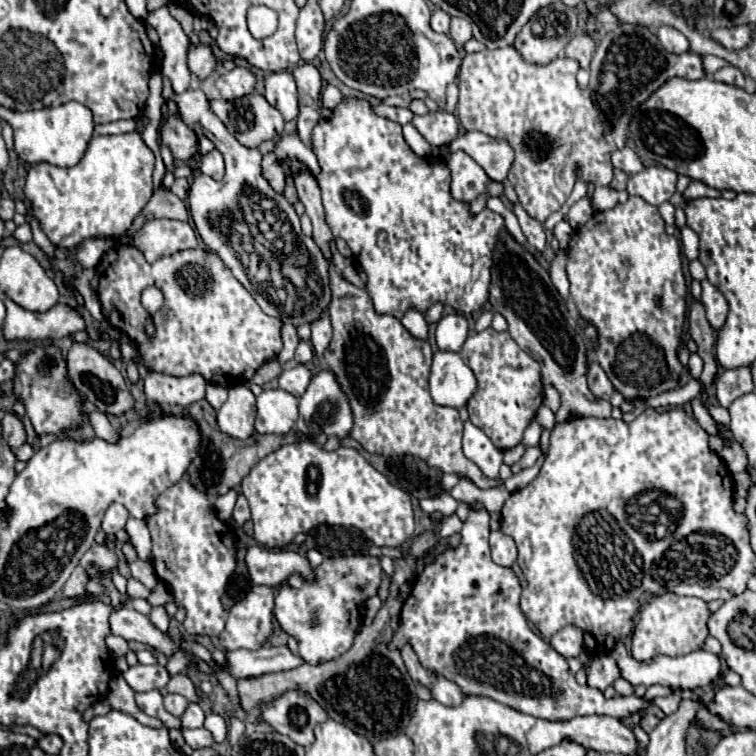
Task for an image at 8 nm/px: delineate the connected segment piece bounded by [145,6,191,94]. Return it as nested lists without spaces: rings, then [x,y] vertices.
[[[165,6],[151,12],[145,22],[151,24],[161,38],[161,50],[163,50],[161,74],[171,80],[175,94],[183,94],[191,82],[191,72],[187,66],[187,48],[189,48],[187,34]]]

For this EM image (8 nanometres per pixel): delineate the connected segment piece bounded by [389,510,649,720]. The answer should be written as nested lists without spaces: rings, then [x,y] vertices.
[[[471,510],[461,530],[461,544],[437,556],[415,580],[409,596],[403,602],[399,628],[393,632],[389,648],[401,650],[409,644],[423,668],[455,682],[461,688],[463,696],[487,696],[535,718],[567,720],[587,714],[607,714],[613,718],[623,718],[631,716],[633,712],[645,710],[649,702],[643,698],[617,696],[605,700],[599,690],[579,686],[575,676],[569,672],[567,660],[527,626],[527,618],[519,608],[519,596],[521,584],[517,574],[511,568],[501,568],[491,560],[489,512]]]

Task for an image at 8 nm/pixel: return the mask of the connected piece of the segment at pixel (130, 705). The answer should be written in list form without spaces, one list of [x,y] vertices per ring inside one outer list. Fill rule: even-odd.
[[[115,672],[113,678],[111,678],[111,682],[109,682],[109,694],[107,694],[111,706],[113,706],[115,710],[123,710],[123,712],[135,716],[135,718],[137,718],[141,724],[145,724],[145,726],[151,726],[151,728],[165,726],[159,718],[153,718],[153,716],[147,716],[145,712],[141,712],[141,710],[137,708],[135,700],[133,700],[133,694],[135,694],[135,692],[133,692],[131,686],[125,682],[123,674],[121,674],[121,672]]]

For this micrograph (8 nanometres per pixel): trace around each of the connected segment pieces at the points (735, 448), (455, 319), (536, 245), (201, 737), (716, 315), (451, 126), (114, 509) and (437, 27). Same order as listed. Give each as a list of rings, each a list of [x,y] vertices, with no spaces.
[[[737,442],[733,446],[729,446],[729,448],[723,448],[723,452],[719,456],[721,456],[721,460],[727,464],[727,468],[733,474],[743,472],[743,470],[753,472],[751,466],[749,466],[749,462],[747,462],[747,454],[743,454],[743,448]]]
[[[447,312],[437,322],[435,338],[437,338],[437,346],[441,350],[459,352],[467,336],[469,336],[469,324],[467,324],[465,316],[459,312]]]
[[[515,204],[513,212],[515,212],[515,216],[519,218],[519,226],[521,226],[521,230],[523,230],[523,234],[525,234],[525,238],[527,238],[529,246],[531,246],[533,250],[537,250],[539,254],[543,254],[545,244],[547,244],[543,226],[541,226],[539,222],[535,222],[535,218],[531,218],[519,204]]]
[[[195,728],[195,730],[181,730],[183,732],[183,738],[185,742],[191,746],[191,748],[203,748],[203,746],[213,746],[213,736],[207,728]]]
[[[707,280],[701,282],[701,288],[703,288],[703,292],[701,292],[701,302],[703,302],[705,310],[707,310],[707,320],[709,320],[709,324],[711,324],[715,330],[721,330],[723,324],[725,324],[725,320],[727,320],[727,312],[729,312],[727,300],[725,300],[725,296],[723,296],[715,286],[711,286]]]
[[[431,112],[425,116],[413,116],[411,124],[431,146],[447,146],[459,130],[455,114],[449,112]]]
[[[111,504],[109,510],[105,512],[105,518],[103,518],[101,528],[103,528],[103,532],[107,536],[113,536],[117,530],[125,528],[127,518],[129,518],[129,512],[127,512],[127,508],[123,504]]]
[[[435,10],[433,16],[431,16],[431,28],[435,32],[447,34],[449,32],[449,22],[451,22],[451,16],[447,12],[443,12],[443,10]]]

